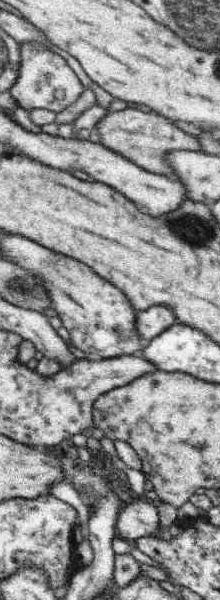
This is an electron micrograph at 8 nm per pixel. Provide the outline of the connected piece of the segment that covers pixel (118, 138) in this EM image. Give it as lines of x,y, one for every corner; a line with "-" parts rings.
134,106
119,111
111,111
95,122
100,137
99,143
105,148
121,155
143,170
153,174
173,177
171,165
165,161
169,150
201,151
197,137
183,132
177,126
157,113
142,112

